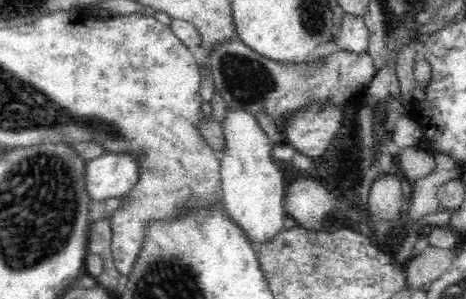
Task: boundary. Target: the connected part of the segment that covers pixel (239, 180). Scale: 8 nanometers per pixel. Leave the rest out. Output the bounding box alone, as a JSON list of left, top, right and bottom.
[217,108,286,246]

